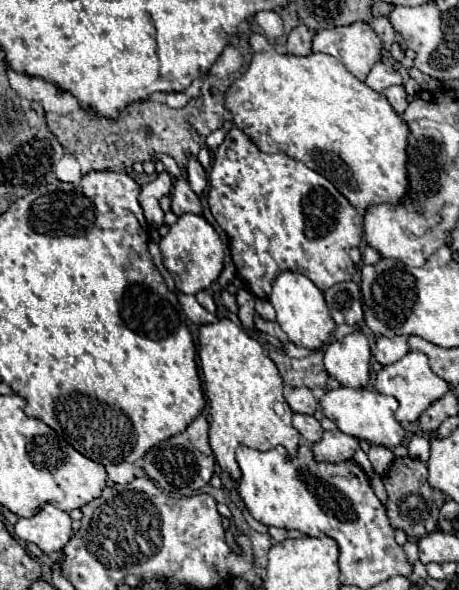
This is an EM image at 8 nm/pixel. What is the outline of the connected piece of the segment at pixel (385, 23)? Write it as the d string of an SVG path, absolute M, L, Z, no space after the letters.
M388 16L372 18L372 26L374 26L376 32L380 34L380 38L384 40L384 48L390 50L390 44L394 42L394 26L390 24L390 18L388 18Z

